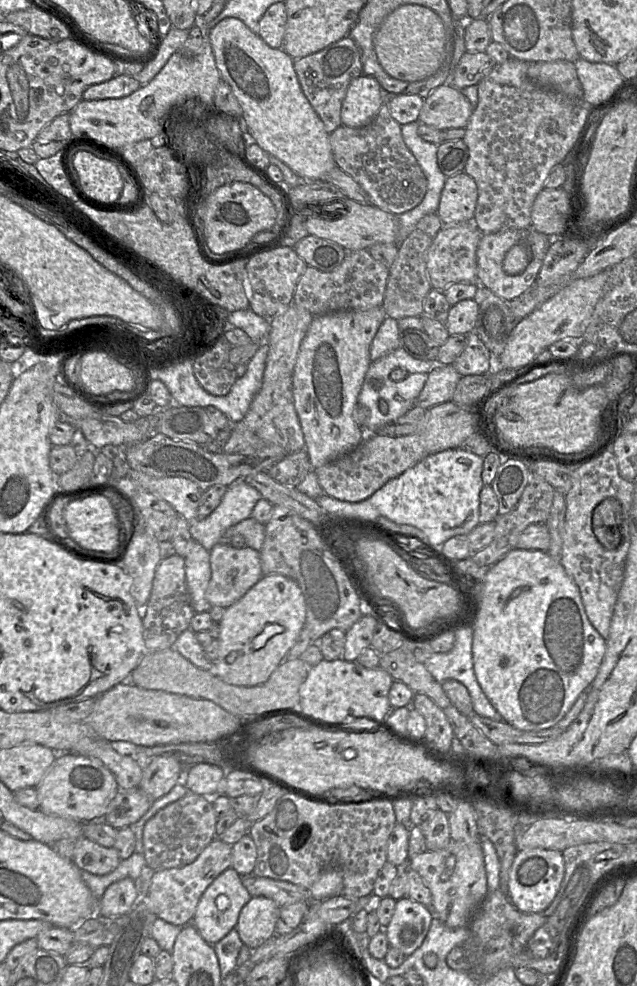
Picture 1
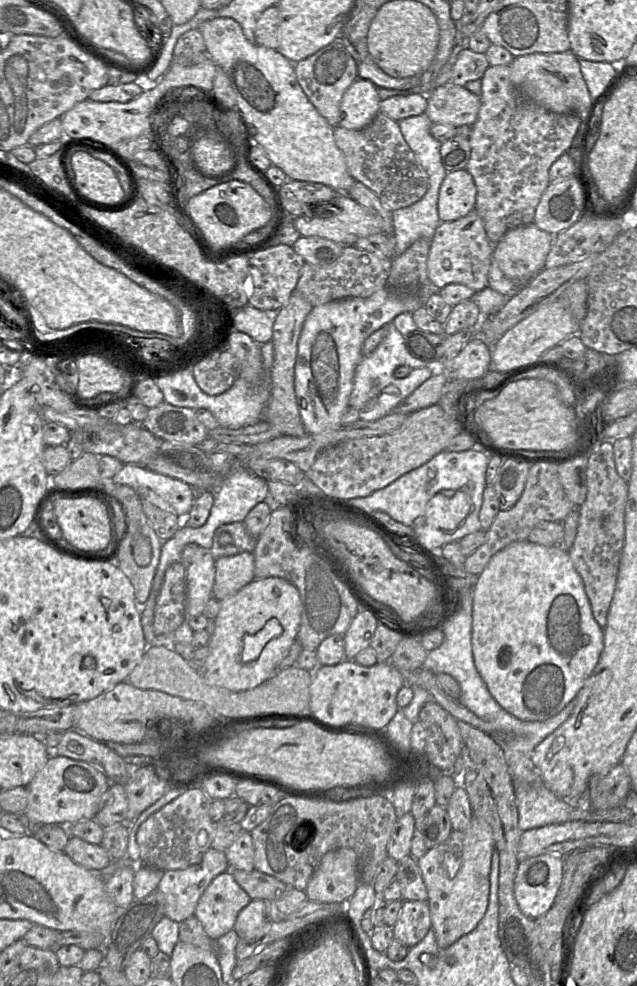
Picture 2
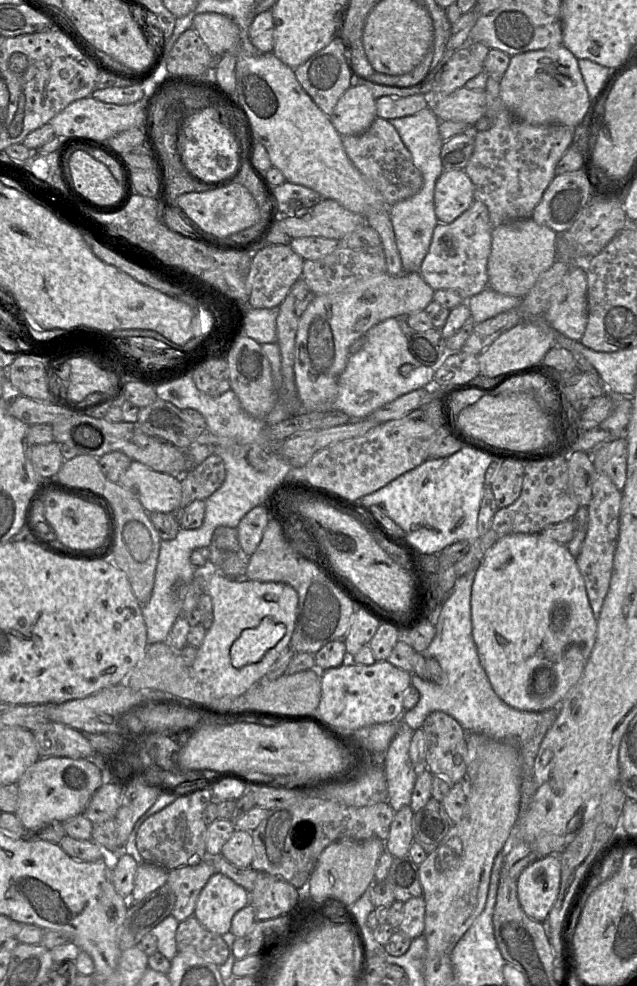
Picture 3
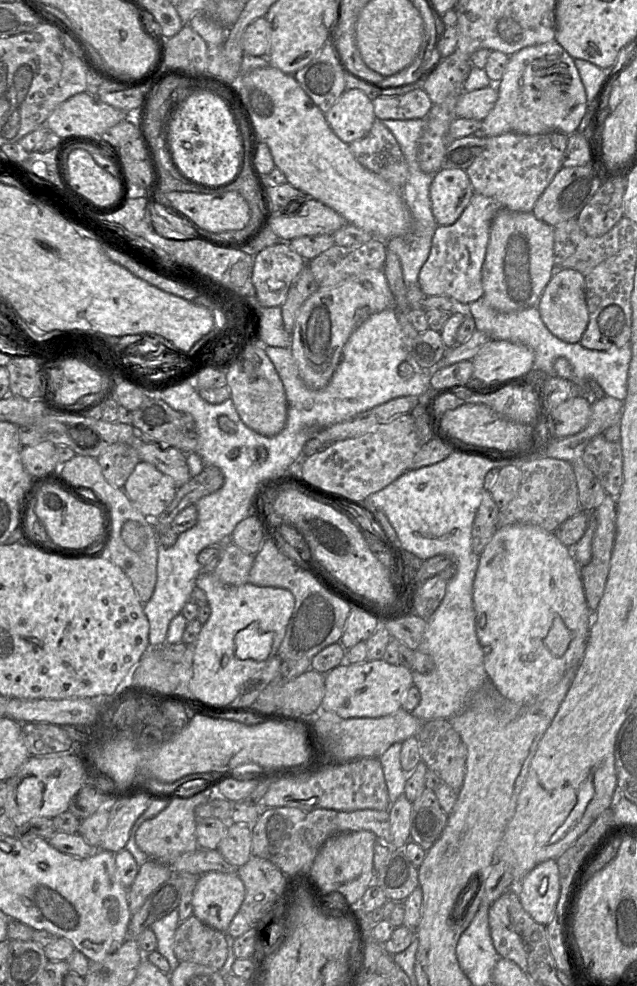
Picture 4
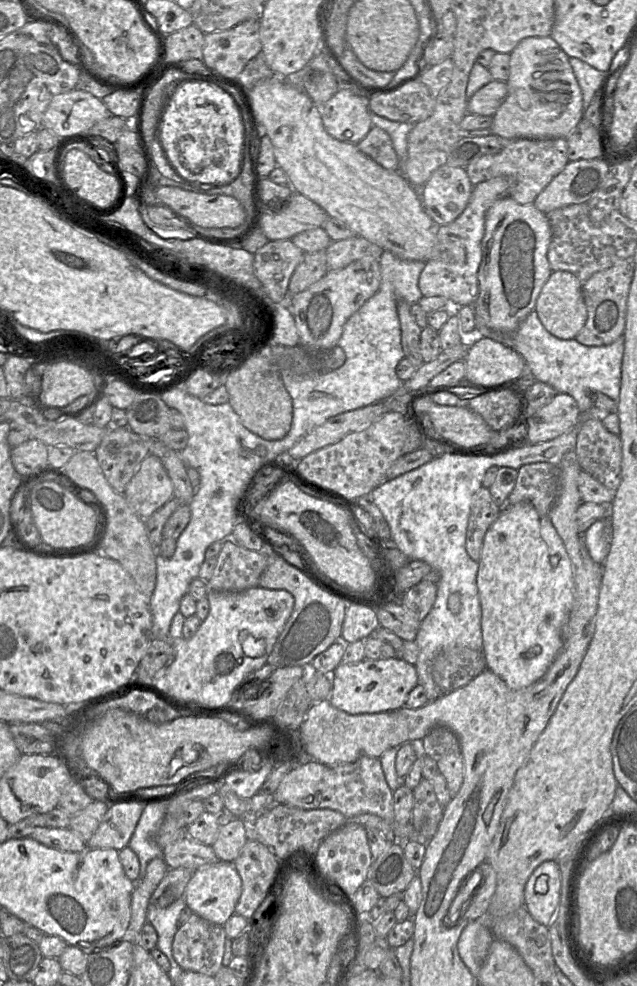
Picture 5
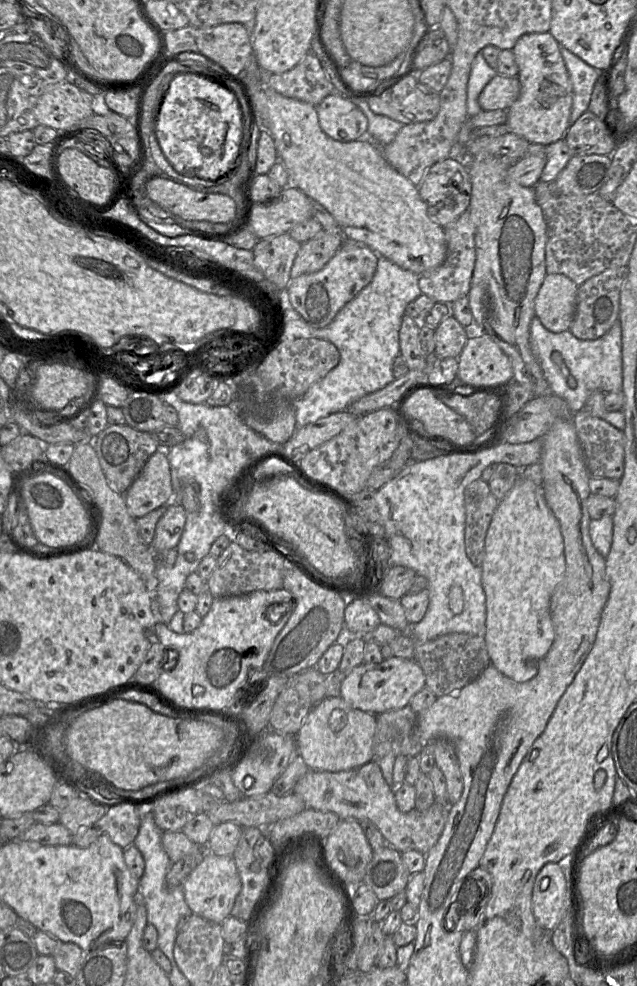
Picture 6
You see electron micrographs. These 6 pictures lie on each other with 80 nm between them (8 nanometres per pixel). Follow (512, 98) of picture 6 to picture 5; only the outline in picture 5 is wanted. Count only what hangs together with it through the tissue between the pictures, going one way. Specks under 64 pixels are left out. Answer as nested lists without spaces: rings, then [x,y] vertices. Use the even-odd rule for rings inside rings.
[[[492,80],[480,88],[467,102],[467,113],[493,116],[507,96],[505,81]]]

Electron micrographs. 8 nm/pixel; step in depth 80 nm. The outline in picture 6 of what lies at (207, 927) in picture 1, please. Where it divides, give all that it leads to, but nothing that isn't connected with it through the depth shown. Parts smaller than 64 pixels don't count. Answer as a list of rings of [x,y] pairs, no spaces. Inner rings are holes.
[[[206,852],[201,863],[183,883],[184,898],[193,914],[222,924],[231,915],[235,899],[242,887],[241,879],[232,856],[218,856]]]

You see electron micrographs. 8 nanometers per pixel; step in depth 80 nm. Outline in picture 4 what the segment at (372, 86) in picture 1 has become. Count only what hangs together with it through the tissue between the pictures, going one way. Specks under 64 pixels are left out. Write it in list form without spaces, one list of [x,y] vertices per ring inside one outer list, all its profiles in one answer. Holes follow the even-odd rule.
[[[360,89],[346,90],[325,118],[335,135],[347,144],[366,136],[376,120],[372,100]]]

